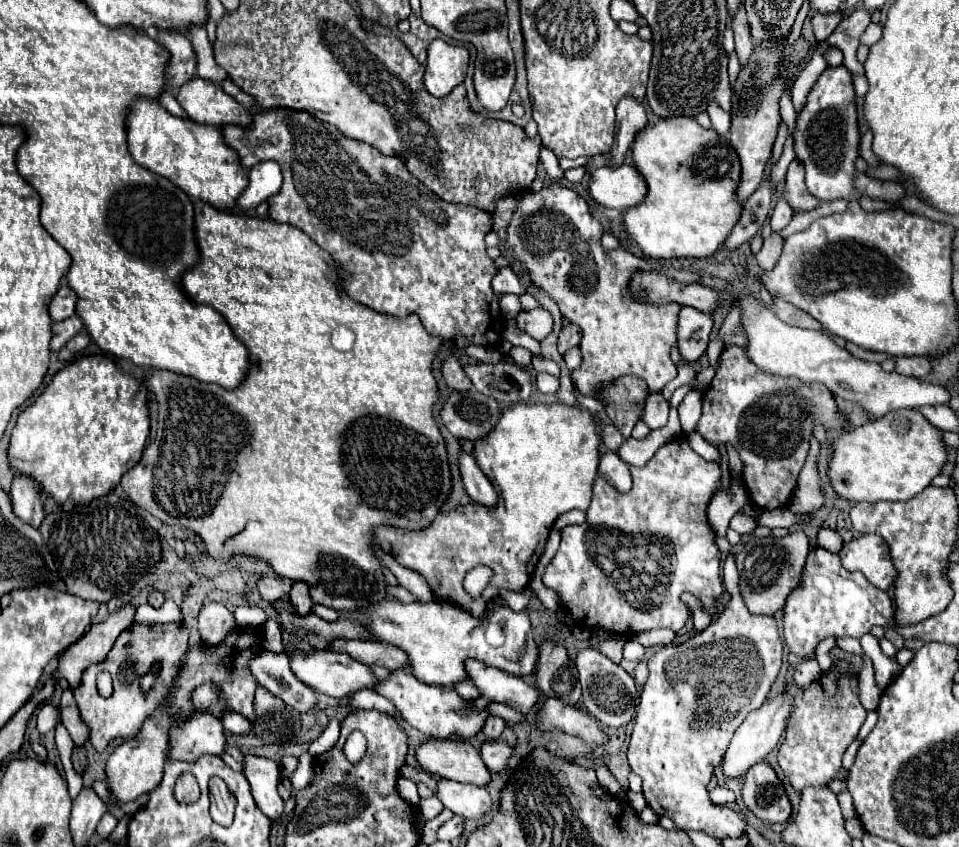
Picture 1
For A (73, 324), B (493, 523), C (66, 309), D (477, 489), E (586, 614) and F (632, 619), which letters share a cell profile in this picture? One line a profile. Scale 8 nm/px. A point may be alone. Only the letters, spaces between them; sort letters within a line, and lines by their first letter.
A
B
C
D
E F

